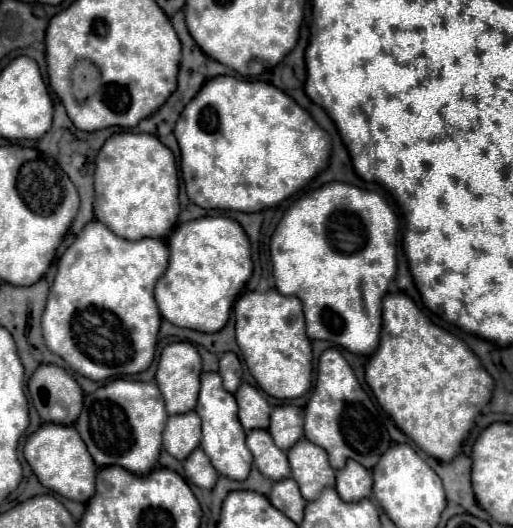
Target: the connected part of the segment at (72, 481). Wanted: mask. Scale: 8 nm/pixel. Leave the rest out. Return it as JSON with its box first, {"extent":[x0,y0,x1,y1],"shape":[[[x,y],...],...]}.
{"extent":[23,423,97,503],"shape":[[[45,423],[41,429],[37,429],[25,443],[23,455],[27,463],[33,467],[33,473],[53,493],[71,499],[87,503],[93,497],[95,491],[95,475],[97,465],[93,463],[93,457],[89,455],[85,443],[81,443],[81,437],[77,435],[77,429],[71,425],[57,425],[57,423]]]}

